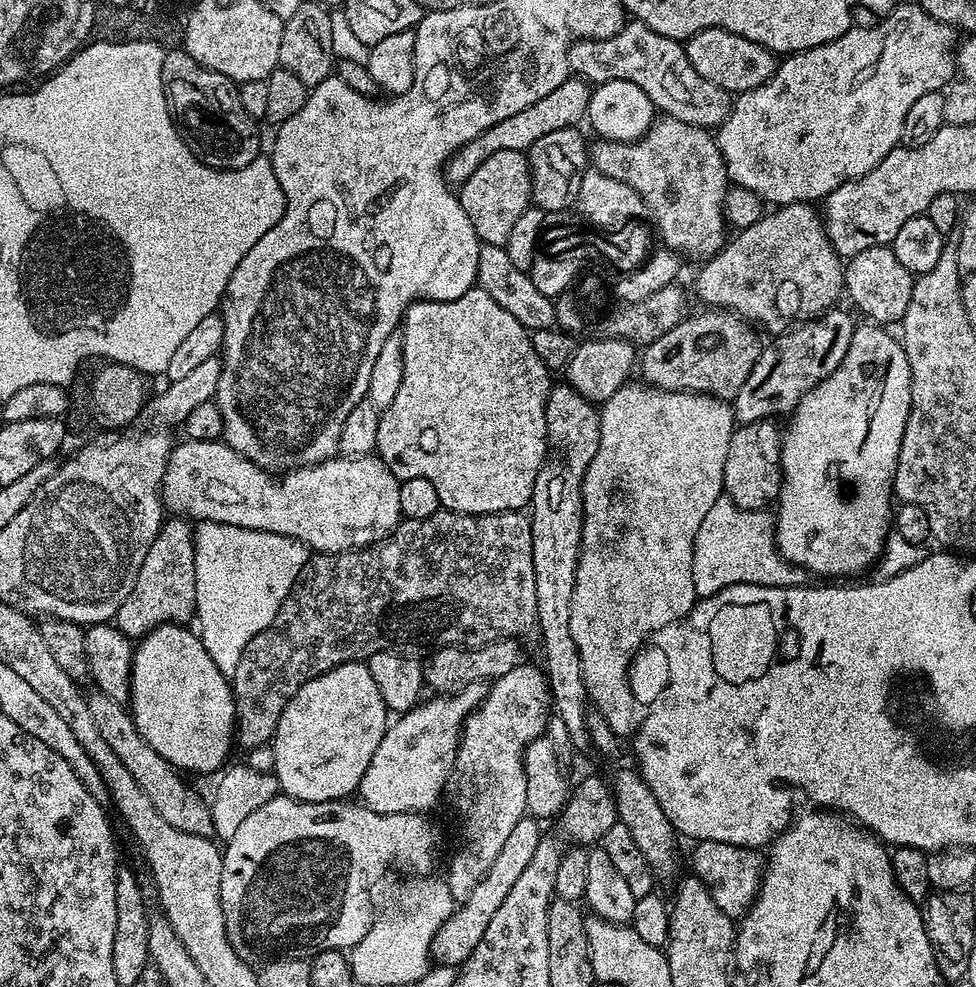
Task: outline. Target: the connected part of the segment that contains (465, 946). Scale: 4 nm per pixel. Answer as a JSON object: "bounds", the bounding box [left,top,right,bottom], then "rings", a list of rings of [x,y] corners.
{"bounds":[431,816,542,968],"rings":[[[529,816],[520,819],[517,826],[514,826],[512,833],[506,838],[506,846],[502,846],[498,858],[494,858],[494,866],[484,876],[484,881],[475,890],[459,901],[456,909],[449,911],[441,920],[438,930],[432,939],[431,959],[437,965],[446,968],[456,968],[464,963],[470,954],[474,954],[474,946],[482,942],[482,934],[486,934],[486,926],[490,926],[490,918],[494,918],[494,913],[498,906],[502,906],[502,901],[506,899],[506,894],[510,894],[510,889],[514,882],[518,882],[522,870],[530,863],[530,858],[534,858],[534,850],[538,850],[542,830],[539,830],[539,823]]]}

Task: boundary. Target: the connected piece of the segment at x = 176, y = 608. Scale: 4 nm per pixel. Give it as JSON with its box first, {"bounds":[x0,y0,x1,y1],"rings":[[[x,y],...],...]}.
{"bounds":[114,518,195,638],"rings":[[[168,518],[160,526],[146,558],[138,570],[134,590],[118,606],[114,623],[118,630],[133,638],[143,638],[159,624],[187,625],[195,617],[193,525],[184,518]]]}

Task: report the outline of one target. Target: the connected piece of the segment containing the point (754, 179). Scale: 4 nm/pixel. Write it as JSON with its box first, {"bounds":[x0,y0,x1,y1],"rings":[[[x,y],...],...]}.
{"bounds":[715,3,958,206],"rings":[[[919,3],[903,4],[893,8],[881,19],[884,21],[874,25],[873,28],[853,26],[846,34],[834,38],[834,42],[826,42],[810,50],[785,55],[777,63],[776,73],[766,82],[762,82],[762,86],[754,86],[754,90],[746,90],[733,99],[728,116],[715,133],[716,144],[720,147],[720,153],[728,171],[728,179],[732,184],[746,186],[746,190],[754,190],[754,194],[758,194],[761,200],[772,206],[797,202],[820,202],[846,181],[857,180],[858,177],[865,176],[870,170],[874,170],[874,166],[878,166],[882,158],[886,158],[886,154],[895,150],[900,144],[902,122],[906,119],[910,106],[914,106],[914,102],[918,102],[922,94],[941,91],[953,79],[958,68],[954,55],[958,39],[956,40],[957,33],[954,29],[949,24],[938,22],[933,16],[926,14],[921,10]]]}

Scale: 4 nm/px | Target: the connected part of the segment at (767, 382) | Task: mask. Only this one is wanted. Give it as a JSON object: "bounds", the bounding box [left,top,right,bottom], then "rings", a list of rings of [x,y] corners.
{"bounds":[734,310,854,426],"rings":[[[829,310],[814,320],[797,323],[761,347],[758,362],[754,362],[750,378],[742,382],[742,390],[738,390],[734,401],[734,416],[741,425],[752,426],[757,423],[755,420],[791,413],[810,389],[838,368],[842,358],[846,358],[846,350],[850,350],[854,331],[851,318],[840,311]]]}

